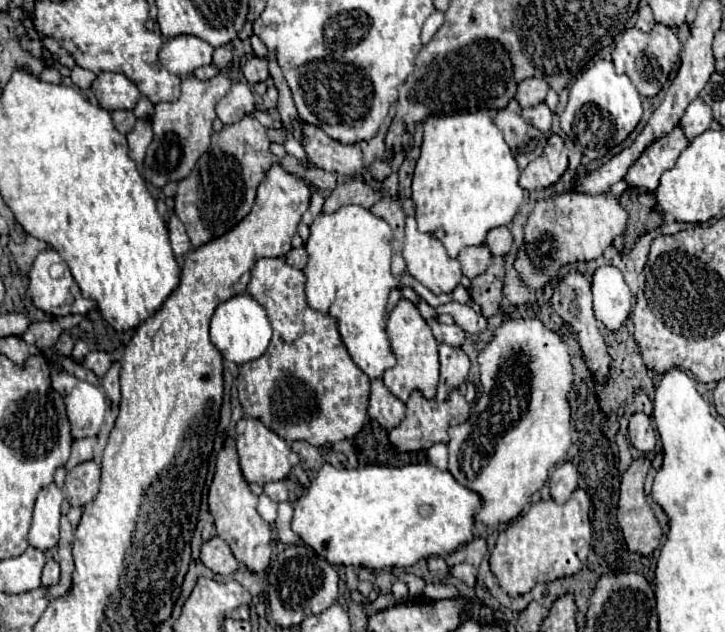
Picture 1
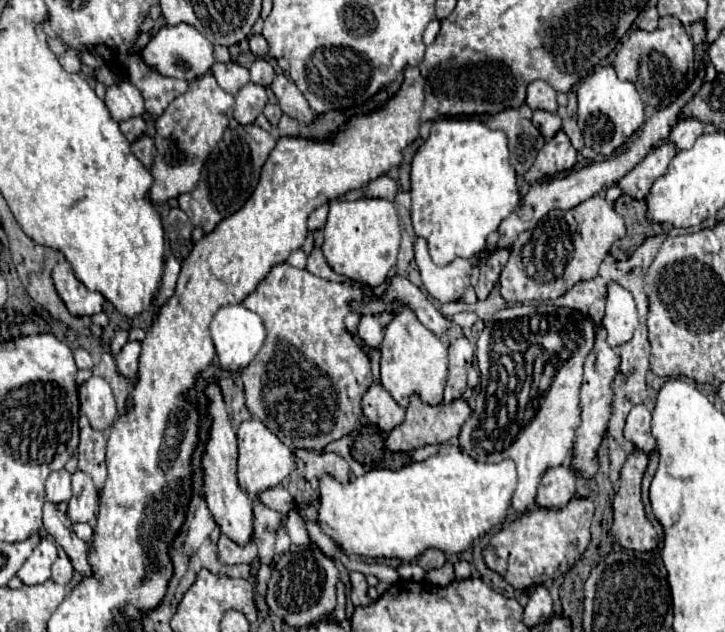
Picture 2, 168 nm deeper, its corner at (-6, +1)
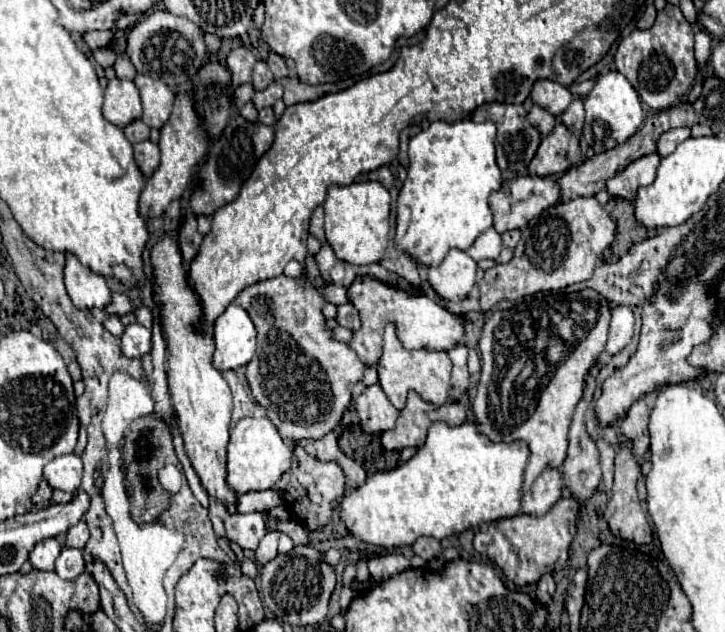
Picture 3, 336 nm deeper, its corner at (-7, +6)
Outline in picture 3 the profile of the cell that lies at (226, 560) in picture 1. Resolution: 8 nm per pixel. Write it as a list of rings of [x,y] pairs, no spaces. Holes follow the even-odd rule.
[[[234,512],[234,514],[226,516],[226,520],[224,520],[226,534],[240,548],[256,550],[260,538],[266,532],[266,520],[264,518],[266,518],[264,512],[250,512],[250,514]]]

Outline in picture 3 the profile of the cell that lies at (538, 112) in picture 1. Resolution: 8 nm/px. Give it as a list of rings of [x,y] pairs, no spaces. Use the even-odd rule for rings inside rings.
[[[534,106],[534,108],[528,112],[528,120],[530,120],[530,124],[540,132],[542,138],[548,136],[548,132],[552,132],[552,128],[554,128],[554,124],[556,124],[556,118],[554,118],[550,112],[546,112],[544,108],[540,108],[540,106]]]

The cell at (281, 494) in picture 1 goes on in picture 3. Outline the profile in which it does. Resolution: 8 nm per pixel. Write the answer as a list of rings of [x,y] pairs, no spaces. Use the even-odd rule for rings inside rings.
[[[262,490],[262,492],[240,494],[236,498],[236,504],[232,510],[236,510],[236,512],[266,512],[278,504],[282,504],[282,498],[278,492]]]

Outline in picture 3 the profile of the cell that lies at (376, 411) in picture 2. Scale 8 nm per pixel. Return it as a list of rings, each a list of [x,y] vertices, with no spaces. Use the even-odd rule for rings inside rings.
[[[380,384],[366,388],[356,400],[356,412],[360,418],[360,428],[368,434],[380,434],[392,430],[398,418],[398,410],[382,392]]]

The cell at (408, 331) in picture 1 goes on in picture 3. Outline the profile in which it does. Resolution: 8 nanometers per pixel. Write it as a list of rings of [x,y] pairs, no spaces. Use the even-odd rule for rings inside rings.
[[[388,324],[384,330],[384,352],[378,362],[378,376],[380,386],[388,400],[402,410],[406,404],[408,390],[414,390],[420,394],[422,400],[432,402],[436,406],[448,402],[448,388],[450,388],[450,370],[452,362],[446,352],[434,352],[434,350],[404,350],[400,340],[396,338],[394,324]]]

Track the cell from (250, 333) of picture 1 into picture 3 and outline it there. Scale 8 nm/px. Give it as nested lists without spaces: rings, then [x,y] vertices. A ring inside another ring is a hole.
[[[230,304],[214,322],[216,350],[212,364],[216,370],[236,370],[246,366],[256,350],[256,328],[244,308]]]

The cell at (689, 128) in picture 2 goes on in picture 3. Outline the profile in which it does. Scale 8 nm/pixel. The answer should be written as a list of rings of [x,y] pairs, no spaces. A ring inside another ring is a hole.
[[[672,128],[672,130],[664,132],[664,136],[660,136],[660,140],[656,142],[656,152],[660,156],[668,156],[686,138],[690,138],[690,130],[688,128]]]

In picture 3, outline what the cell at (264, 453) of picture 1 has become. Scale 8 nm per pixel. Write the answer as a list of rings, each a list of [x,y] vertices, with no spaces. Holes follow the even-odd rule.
[[[266,416],[242,418],[230,430],[226,482],[236,494],[274,488],[278,484],[280,476],[290,468],[290,464],[292,464],[292,446],[286,446],[282,442],[276,426]]]

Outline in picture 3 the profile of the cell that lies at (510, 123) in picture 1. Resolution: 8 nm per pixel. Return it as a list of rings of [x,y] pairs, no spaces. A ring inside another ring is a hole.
[[[492,102],[482,104],[470,114],[472,120],[492,120],[496,124],[496,142],[502,146],[512,174],[526,174],[530,160],[540,146],[538,130],[526,120],[524,106]]]

